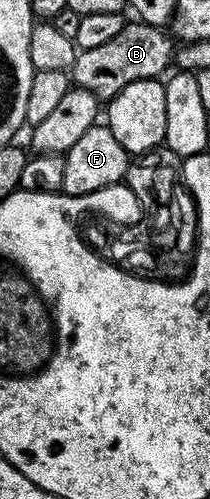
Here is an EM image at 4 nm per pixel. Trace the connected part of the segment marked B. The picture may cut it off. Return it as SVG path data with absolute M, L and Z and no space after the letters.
M127 23L116 35L116 39L104 43L100 47L81 50L75 56L72 70L72 81L77 88L86 89L98 97L99 102L108 103L128 83L137 81L152 81L161 78L162 72L172 65L176 48L175 42L169 36L165 37L163 30L156 25Z

